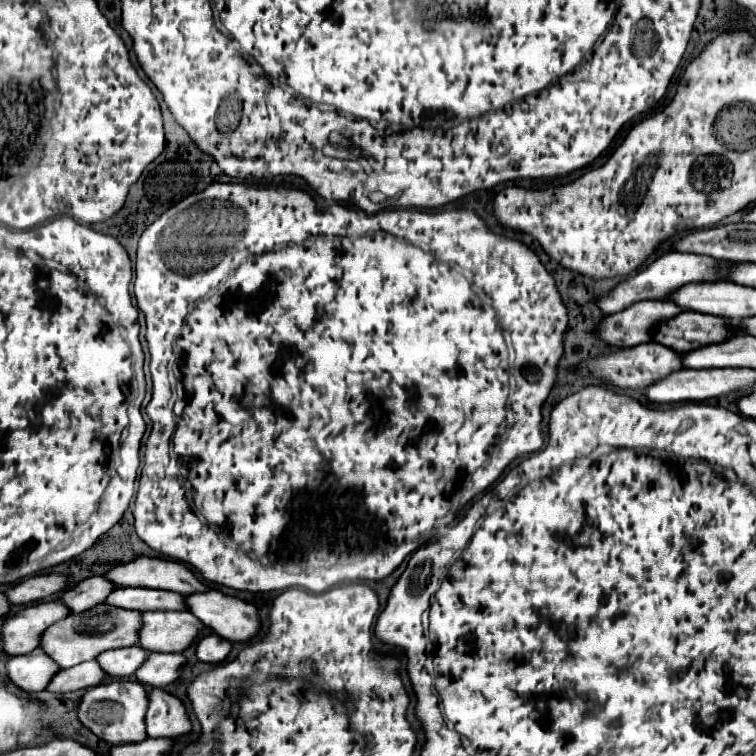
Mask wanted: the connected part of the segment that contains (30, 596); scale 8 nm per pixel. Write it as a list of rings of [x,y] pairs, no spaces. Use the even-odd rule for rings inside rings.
[[[40,574],[40,576],[30,576],[18,582],[16,586],[10,586],[4,594],[10,604],[30,604],[38,602],[42,598],[48,598],[52,594],[62,592],[66,586],[66,576],[62,574]]]

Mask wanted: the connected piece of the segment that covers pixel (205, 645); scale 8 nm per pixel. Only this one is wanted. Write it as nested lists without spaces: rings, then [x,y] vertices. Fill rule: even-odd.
[[[206,634],[196,644],[198,660],[210,662],[210,664],[222,662],[230,654],[230,650],[232,650],[232,642],[224,640],[222,636],[216,636],[216,634]]]

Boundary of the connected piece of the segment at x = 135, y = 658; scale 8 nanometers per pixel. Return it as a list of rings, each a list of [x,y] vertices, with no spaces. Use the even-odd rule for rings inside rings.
[[[140,646],[108,650],[96,658],[100,668],[112,678],[130,678],[144,660],[146,660],[146,650]]]

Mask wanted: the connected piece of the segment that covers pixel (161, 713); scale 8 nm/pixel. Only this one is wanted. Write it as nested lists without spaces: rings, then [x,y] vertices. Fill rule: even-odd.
[[[154,688],[148,694],[148,712],[146,712],[146,736],[152,738],[174,738],[190,732],[190,720],[184,710],[184,704],[164,692]]]

